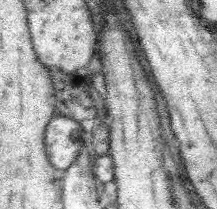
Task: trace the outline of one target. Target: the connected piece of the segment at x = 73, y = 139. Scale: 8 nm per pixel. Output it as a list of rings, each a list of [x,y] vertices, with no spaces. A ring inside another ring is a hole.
[[[52,116],[43,133],[43,144],[50,166],[58,174],[63,173],[82,146],[78,122],[66,116]]]

